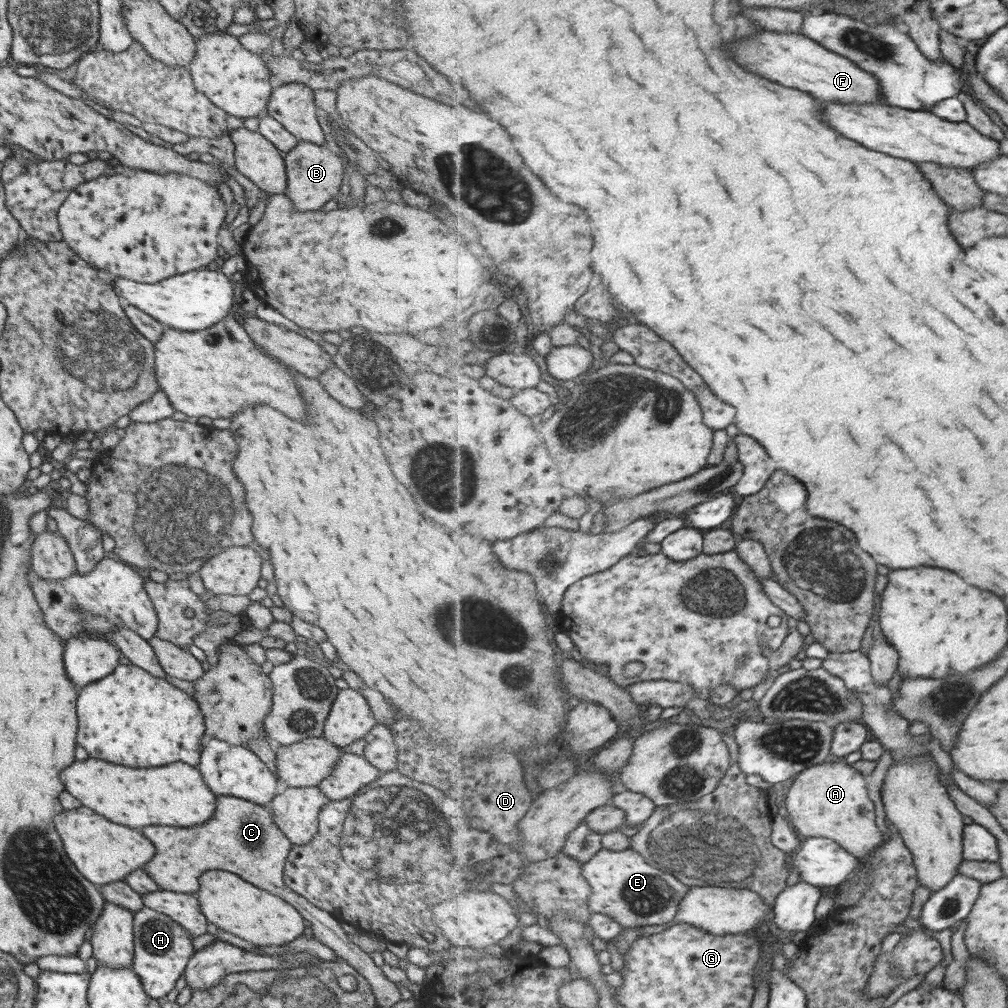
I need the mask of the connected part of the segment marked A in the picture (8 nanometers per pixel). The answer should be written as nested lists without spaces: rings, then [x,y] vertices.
[[[845,761],[812,766],[800,772],[785,799],[786,813],[798,835],[808,838],[829,838],[859,859],[879,849],[884,842],[877,826],[875,804],[869,798],[867,776]]]

